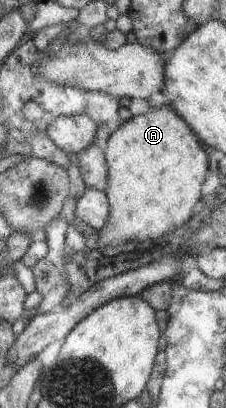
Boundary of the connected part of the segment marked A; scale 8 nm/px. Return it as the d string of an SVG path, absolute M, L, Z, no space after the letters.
M168 105L132 116L110 134L102 144L108 164L108 185L104 193L110 204L110 213L98 232L99 247L127 241L157 240L192 217L201 198L205 174L209 171L209 159L201 143L192 128Z

